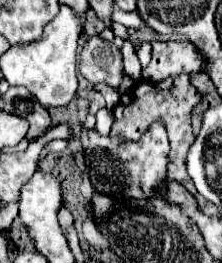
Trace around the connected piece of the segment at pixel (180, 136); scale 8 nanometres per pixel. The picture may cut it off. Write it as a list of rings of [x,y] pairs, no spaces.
[[[179,74],[175,78],[165,78],[161,82],[151,82],[151,80],[139,80],[129,92],[125,92],[119,100],[119,104],[113,108],[113,126],[109,136],[119,136],[123,142],[135,142],[141,138],[145,128],[161,120],[167,126],[169,142],[171,142],[171,154],[169,154],[169,172],[167,180],[169,182],[181,182],[191,194],[195,194],[195,186],[191,182],[191,176],[187,174],[185,168],[185,158],[187,150],[191,148],[191,142],[195,142],[193,130],[191,130],[191,110],[201,102],[201,94],[197,88],[191,84],[187,74]]]

